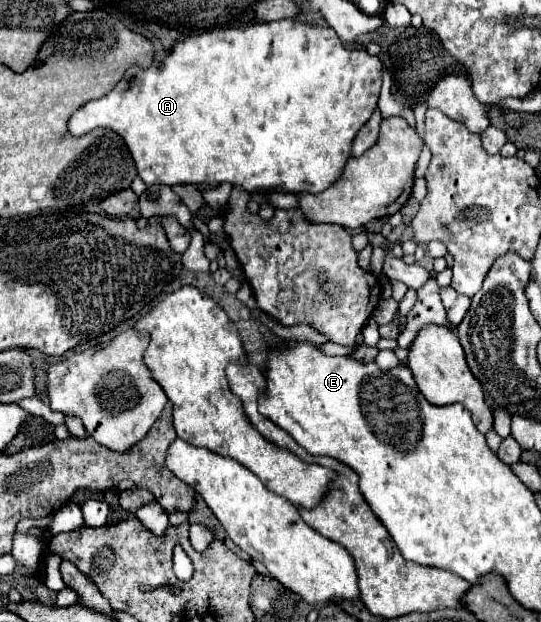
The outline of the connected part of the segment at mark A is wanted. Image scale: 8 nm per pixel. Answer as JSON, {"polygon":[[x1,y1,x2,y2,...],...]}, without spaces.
{"polygon":[[281,19,273,23,255,23,247,27,229,27,229,29,217,29,217,31,207,31,201,35,185,37,173,47,173,51,163,59,163,63,157,61,157,65,149,69,131,67,125,73,123,81,109,95,89,101,85,107,73,113,69,121,69,133,85,135,95,127,115,129,125,139,135,159,139,177,147,185,185,185,185,183,219,185,227,181,231,185,243,185,243,189,249,193,269,191,269,189,297,193,297,195,299,193,321,193,341,179,343,167,347,159,351,157,353,137,377,109,381,83,383,83,383,61,377,55,369,55,365,49,343,47,333,29,313,29,313,25,305,25,293,19]]}

